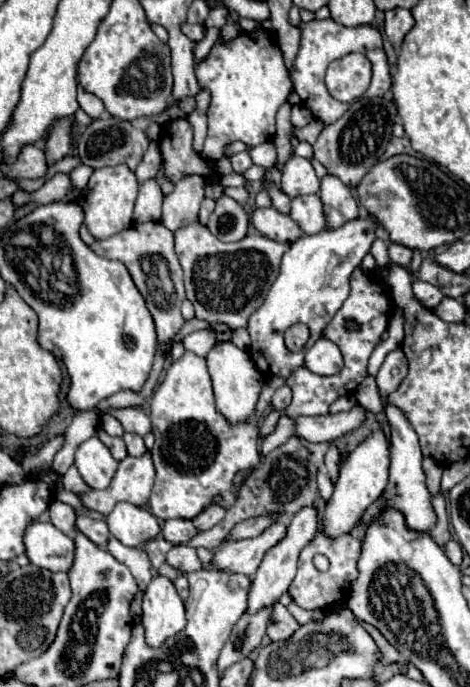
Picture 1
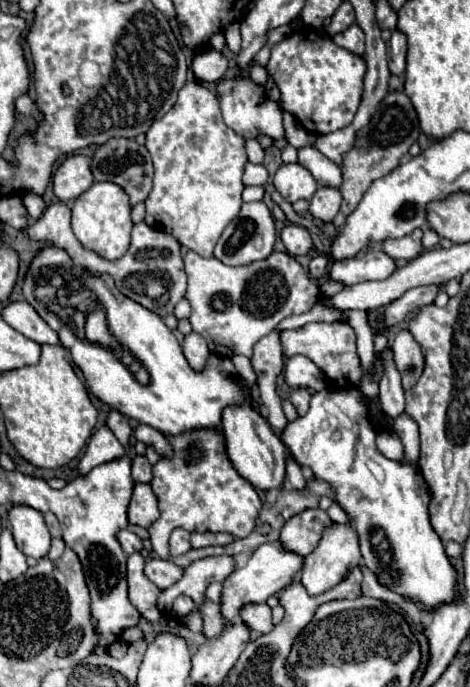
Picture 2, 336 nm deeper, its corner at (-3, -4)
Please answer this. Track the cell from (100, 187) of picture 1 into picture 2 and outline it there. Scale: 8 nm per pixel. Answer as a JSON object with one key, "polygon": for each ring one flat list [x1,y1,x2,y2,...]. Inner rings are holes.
{"polygon":[[93,183,73,201,73,233,83,247,97,251,105,259,119,259,129,249,131,237,131,203,129,195,115,183]]}

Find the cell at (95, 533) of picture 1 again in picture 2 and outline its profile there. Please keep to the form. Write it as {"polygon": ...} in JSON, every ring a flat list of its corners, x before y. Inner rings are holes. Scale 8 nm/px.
{"polygon":[[121,529,121,531,117,533,117,541,121,543,121,549,123,549,127,555,133,553,133,551,143,551,141,539,139,539,135,533,127,531,127,529]]}

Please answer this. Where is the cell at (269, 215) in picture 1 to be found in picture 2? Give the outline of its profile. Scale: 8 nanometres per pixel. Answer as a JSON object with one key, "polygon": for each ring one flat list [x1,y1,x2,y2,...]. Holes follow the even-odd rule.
{"polygon":[[287,223,281,229,281,241,285,243,287,253,293,255,293,257,307,255,313,249,309,231,305,227,301,227,301,225,295,225,295,223]]}

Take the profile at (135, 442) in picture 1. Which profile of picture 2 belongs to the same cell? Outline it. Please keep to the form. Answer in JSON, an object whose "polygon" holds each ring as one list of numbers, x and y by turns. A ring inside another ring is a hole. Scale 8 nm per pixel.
{"polygon":[[137,455,133,461,131,461,131,475,135,481,141,481,141,483,149,483,151,481,151,463,145,455]]}

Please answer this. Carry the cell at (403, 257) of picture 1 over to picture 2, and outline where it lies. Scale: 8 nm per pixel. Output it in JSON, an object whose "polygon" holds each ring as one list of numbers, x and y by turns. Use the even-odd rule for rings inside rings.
{"polygon":[[417,229,401,239,387,239,385,243,381,243,381,249,395,261,411,261,423,253,421,235,421,229]]}

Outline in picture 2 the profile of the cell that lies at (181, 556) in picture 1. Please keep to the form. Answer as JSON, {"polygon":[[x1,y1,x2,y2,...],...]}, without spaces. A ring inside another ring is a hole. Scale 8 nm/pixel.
{"polygon":[[151,557,145,565,145,575,159,587,159,589,167,589,171,585,175,585,181,577,183,577,183,569,177,567,171,559,159,559,159,557]]}

